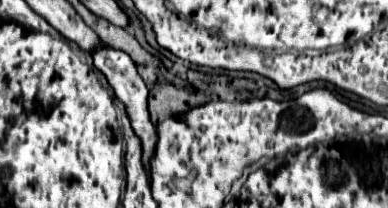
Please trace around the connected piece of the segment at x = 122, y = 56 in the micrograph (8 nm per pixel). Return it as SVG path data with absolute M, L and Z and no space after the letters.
M102 47L96 53L92 53L92 57L94 57L96 69L100 69L106 75L110 87L116 93L116 99L126 107L126 115L130 119L130 125L132 125L134 133L138 135L138 139L142 143L142 163L144 163L144 169L150 175L150 159L152 159L152 153L156 149L158 135L156 135L156 127L150 121L150 115L148 115L148 103L146 103L148 101L148 89L146 89L142 77L138 75L132 59L124 51L116 51L116 49L110 49L110 47Z

